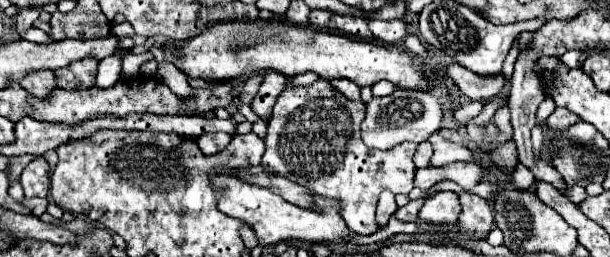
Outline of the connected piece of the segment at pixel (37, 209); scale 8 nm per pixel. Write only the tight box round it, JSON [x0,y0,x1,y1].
[24,198,48,216]

